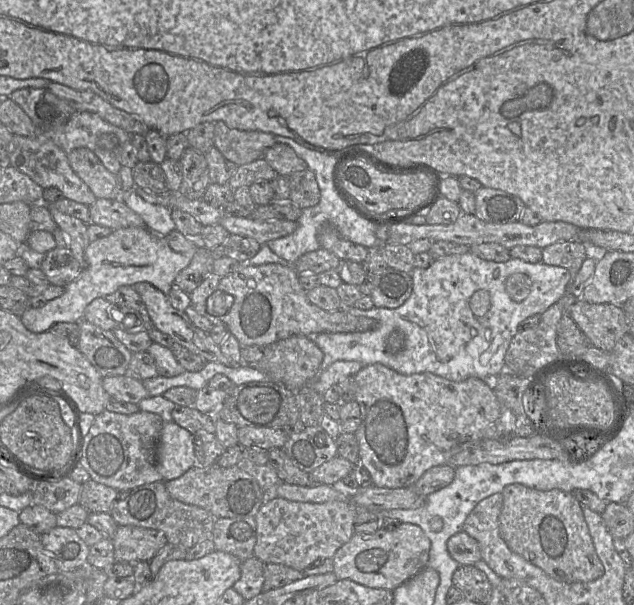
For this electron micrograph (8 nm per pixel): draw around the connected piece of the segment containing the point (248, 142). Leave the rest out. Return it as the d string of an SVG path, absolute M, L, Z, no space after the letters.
M223 121L213 123L215 124L214 146L238 166L263 157L265 150L276 143L276 134L239 130L229 127Z

